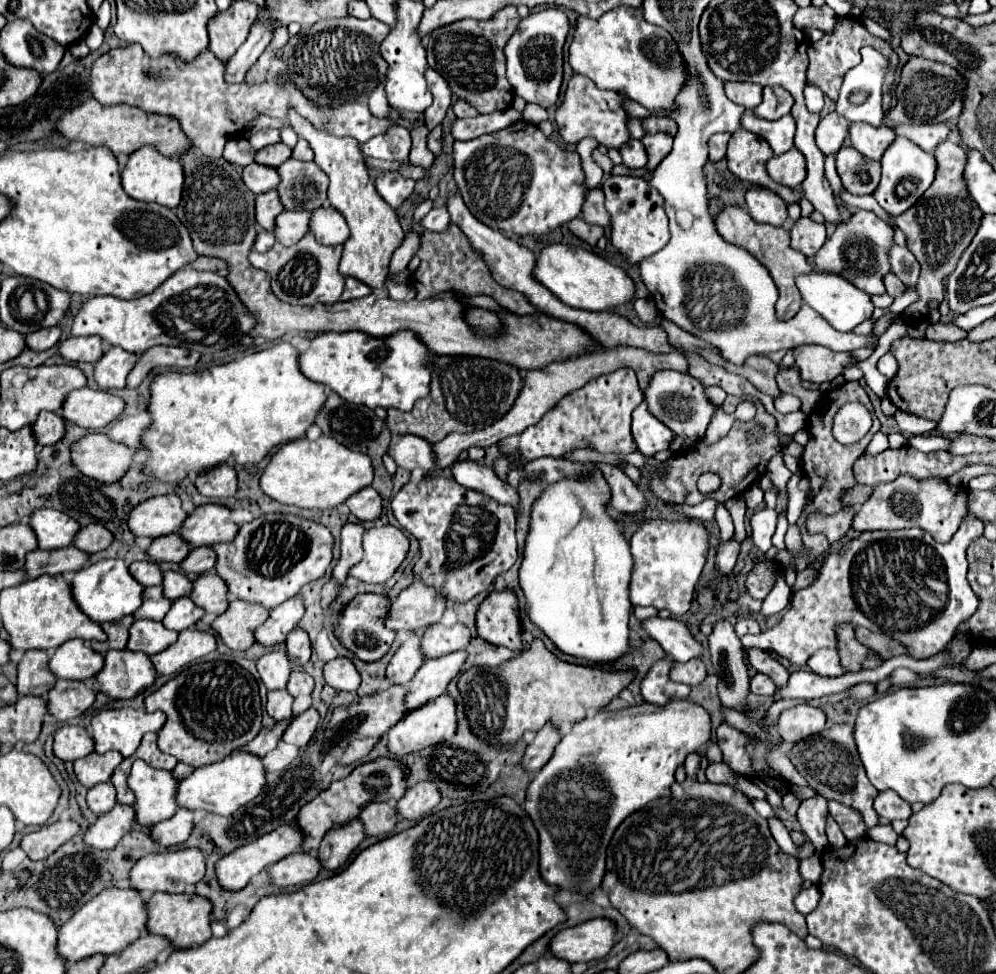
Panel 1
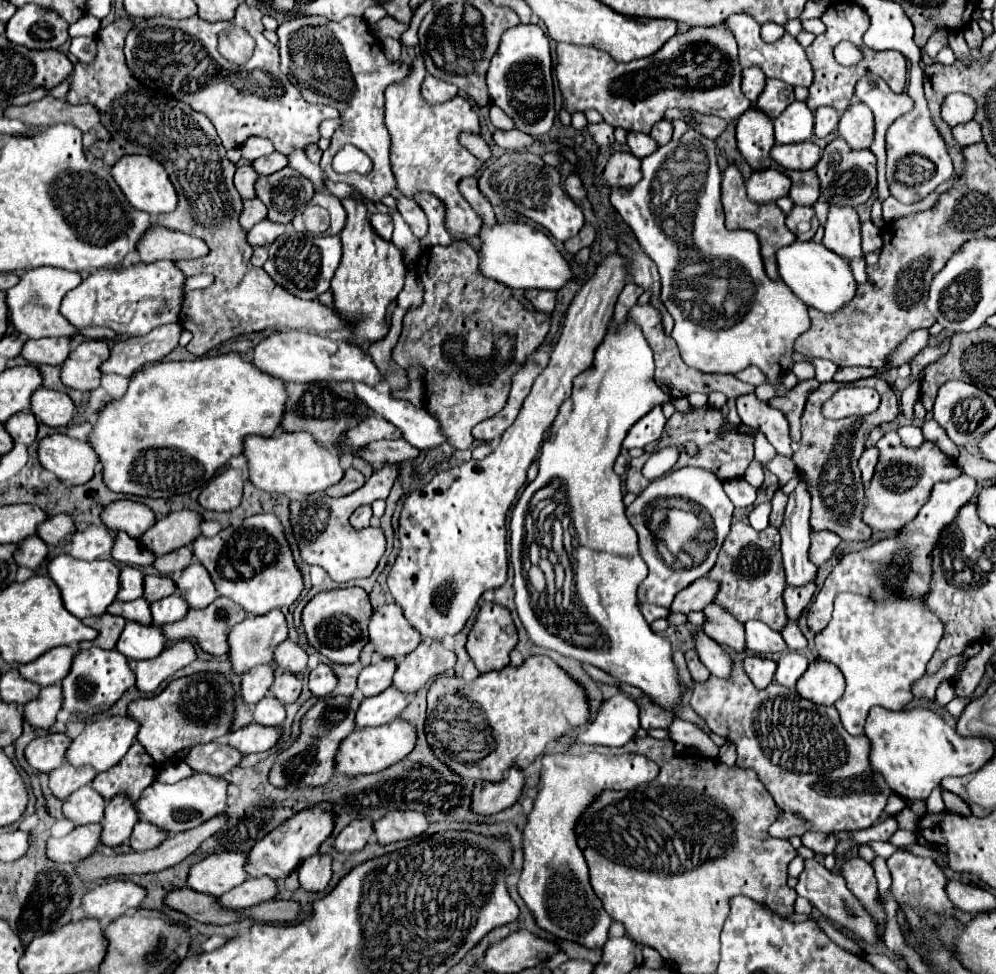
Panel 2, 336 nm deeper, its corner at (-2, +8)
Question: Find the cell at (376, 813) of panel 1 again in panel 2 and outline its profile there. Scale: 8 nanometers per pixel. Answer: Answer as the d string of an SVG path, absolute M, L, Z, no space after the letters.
M354 820L350 822L334 840L334 848L336 852L356 852L356 850L362 850L372 834L372 822L368 820Z

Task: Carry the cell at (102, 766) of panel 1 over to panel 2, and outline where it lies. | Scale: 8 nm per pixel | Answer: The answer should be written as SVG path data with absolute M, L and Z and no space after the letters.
M62 764L60 768L56 768L54 772L50 772L50 792L58 798L58 800L66 800L66 796L70 796L70 792L90 784L90 780L96 776L94 768L74 768L72 764Z

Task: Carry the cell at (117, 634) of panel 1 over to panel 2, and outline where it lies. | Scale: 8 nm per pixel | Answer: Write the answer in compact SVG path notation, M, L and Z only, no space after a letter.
M104 614L104 616L96 616L96 618L84 618L82 620L86 626L98 630L98 638L92 640L92 642L80 642L80 648L88 650L92 646L98 646L98 648L104 648L104 650L112 650L118 642L118 636L122 634L122 628L126 624L124 618L120 616L112 616L112 614Z

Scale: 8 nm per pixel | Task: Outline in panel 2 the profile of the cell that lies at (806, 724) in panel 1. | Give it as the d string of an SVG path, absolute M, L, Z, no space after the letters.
M814 660L798 680L796 690L816 704L832 706L844 694L844 676L832 662Z

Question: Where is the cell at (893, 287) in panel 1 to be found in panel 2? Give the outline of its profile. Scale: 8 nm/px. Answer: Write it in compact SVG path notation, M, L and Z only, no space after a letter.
M866 220L866 222L860 224L860 232L862 232L862 250L864 250L864 254L882 248L880 230L870 220Z

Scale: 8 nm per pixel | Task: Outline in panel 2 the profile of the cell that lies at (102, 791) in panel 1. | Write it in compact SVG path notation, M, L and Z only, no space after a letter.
M82 786L64 800L62 812L70 822L74 822L74 826L98 824L104 812L104 800L98 796L98 792L94 792L94 788Z

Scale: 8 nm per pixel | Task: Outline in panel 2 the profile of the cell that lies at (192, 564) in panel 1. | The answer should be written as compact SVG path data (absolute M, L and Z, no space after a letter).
M182 546L182 548L178 548L178 550L170 552L170 554L158 556L152 566L154 566L160 574L168 576L168 574L174 574L174 572L182 572L186 566L190 566L192 558L194 558L194 556L192 556L192 552L190 552L190 546Z

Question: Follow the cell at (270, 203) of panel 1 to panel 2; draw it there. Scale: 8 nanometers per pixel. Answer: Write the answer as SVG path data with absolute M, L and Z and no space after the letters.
M258 198L244 200L244 208L240 214L240 226L244 230L250 230L254 224L258 224L264 218L266 218L266 206Z

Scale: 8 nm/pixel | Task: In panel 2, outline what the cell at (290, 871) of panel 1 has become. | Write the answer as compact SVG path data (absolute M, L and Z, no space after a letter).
M266 876L262 878L248 878L240 886L232 888L224 896L220 896L216 902L222 904L222 908L236 910L236 908L250 908L260 902L272 900L276 896L276 882L268 880Z

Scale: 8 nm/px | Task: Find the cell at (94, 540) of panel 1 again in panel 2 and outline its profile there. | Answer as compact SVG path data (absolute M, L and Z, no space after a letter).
M58 514L58 516L46 518L42 524L38 524L36 536L42 538L48 546L64 546L70 542L74 532L76 532L76 528L74 528L72 518L66 514Z

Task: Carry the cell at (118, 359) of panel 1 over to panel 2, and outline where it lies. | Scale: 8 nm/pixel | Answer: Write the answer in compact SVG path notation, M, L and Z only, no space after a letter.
M84 340L62 364L60 380L74 390L92 392L100 386L100 364L110 356L110 348L102 340Z

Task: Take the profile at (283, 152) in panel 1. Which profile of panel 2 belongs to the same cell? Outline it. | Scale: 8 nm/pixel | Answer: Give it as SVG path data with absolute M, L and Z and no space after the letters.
M272 152L270 156L262 156L262 158L258 158L258 160L252 162L252 168L260 176L270 176L270 174L282 170L284 166L288 166L288 158L284 158L280 152Z

